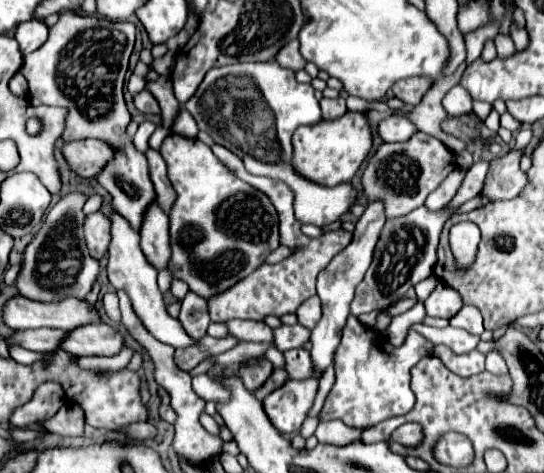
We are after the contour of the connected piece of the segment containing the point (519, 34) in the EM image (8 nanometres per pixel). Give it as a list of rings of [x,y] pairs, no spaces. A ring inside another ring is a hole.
[[[512,16],[512,20],[510,20],[510,36],[512,36],[514,44],[516,44],[516,50],[524,50],[524,48],[528,46],[528,34],[526,34],[524,28],[516,26],[514,16]]]

